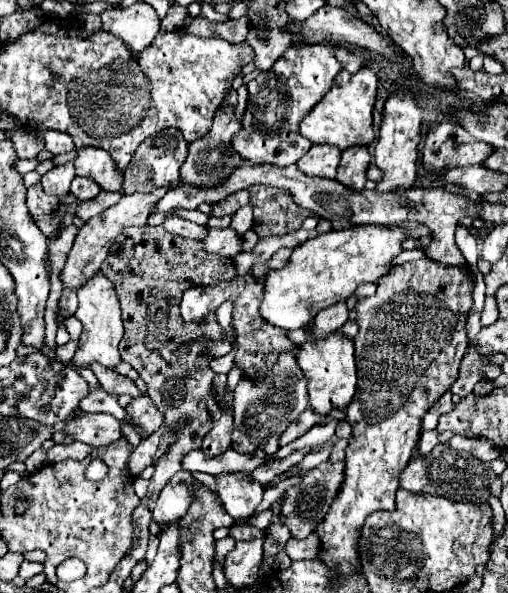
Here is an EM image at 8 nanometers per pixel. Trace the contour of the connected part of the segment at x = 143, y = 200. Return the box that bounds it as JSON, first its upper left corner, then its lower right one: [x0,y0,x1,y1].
[60,188,168,290]

